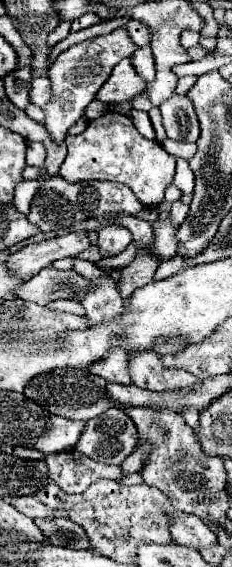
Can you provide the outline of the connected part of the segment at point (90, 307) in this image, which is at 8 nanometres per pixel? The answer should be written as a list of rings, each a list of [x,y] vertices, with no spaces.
[[[72,258],[72,260],[74,260],[74,270],[92,280],[92,290],[82,300],[86,318],[92,322],[118,318],[118,314],[122,314],[122,298],[116,284],[110,278],[104,278],[102,270],[98,270],[94,264],[82,258]]]

